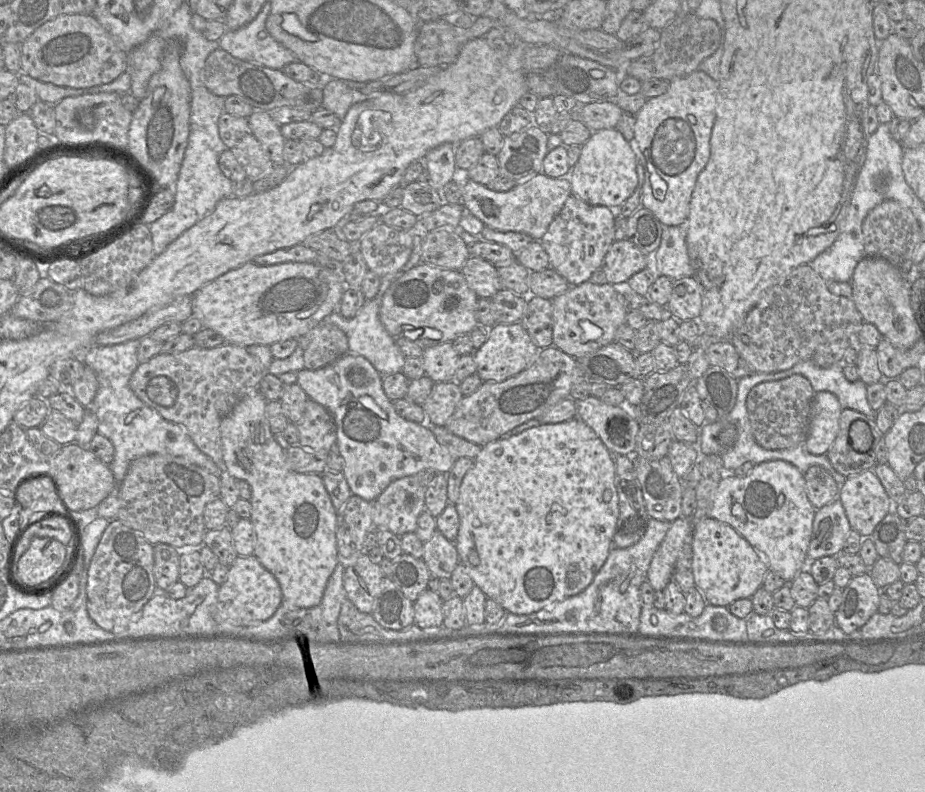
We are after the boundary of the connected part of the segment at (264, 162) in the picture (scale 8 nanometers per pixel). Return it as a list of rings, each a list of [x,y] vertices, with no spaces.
[[[249,132],[231,149],[246,175],[253,182],[271,172],[274,164],[265,154],[260,142]]]

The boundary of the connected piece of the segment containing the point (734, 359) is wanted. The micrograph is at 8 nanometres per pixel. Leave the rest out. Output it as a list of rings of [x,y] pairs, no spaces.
[[[729,340],[719,341],[704,350],[710,367],[718,366],[737,380],[755,374]]]

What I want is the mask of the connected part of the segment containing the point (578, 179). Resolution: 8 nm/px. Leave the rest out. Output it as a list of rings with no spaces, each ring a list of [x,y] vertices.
[[[615,128],[593,132],[581,145],[578,161],[572,167],[568,179],[571,192],[590,205],[620,206],[638,184],[636,157],[623,135]]]

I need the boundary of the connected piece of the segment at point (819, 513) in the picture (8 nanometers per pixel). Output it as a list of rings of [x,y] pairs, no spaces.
[[[838,499],[816,510],[807,563],[842,551],[851,530],[844,507]]]

